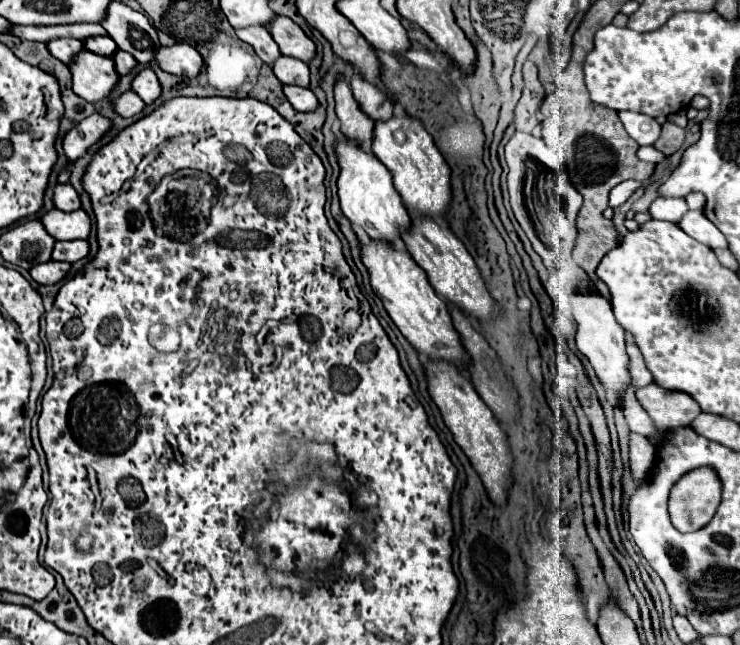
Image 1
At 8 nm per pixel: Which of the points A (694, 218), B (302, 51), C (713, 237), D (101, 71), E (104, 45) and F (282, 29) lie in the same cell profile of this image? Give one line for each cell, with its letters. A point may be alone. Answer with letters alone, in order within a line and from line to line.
A C
B F
D
E

